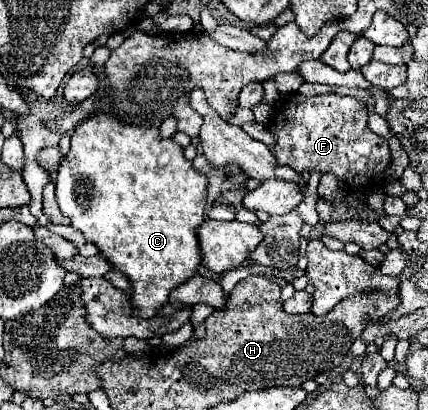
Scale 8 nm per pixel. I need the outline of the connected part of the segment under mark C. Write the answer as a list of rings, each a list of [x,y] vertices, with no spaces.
[[[93,113],[89,119],[81,121],[75,127],[75,133],[71,135],[71,149],[65,155],[65,159],[59,163],[57,169],[57,203],[59,209],[65,217],[71,219],[71,227],[79,229],[87,241],[95,243],[101,251],[101,255],[121,273],[125,273],[131,281],[133,293],[131,293],[131,303],[133,303],[133,315],[143,315],[143,317],[153,317],[157,315],[157,311],[167,303],[167,297],[173,289],[177,289],[181,283],[185,283],[187,279],[191,279],[197,273],[197,267],[201,265],[201,249],[199,249],[199,241],[197,241],[197,227],[205,221],[205,199],[207,199],[207,177],[199,171],[193,169],[191,161],[185,159],[183,149],[169,137],[169,139],[161,139],[159,135],[159,127],[145,127],[145,125],[127,125],[121,123],[117,117],[107,115],[107,113]]]

